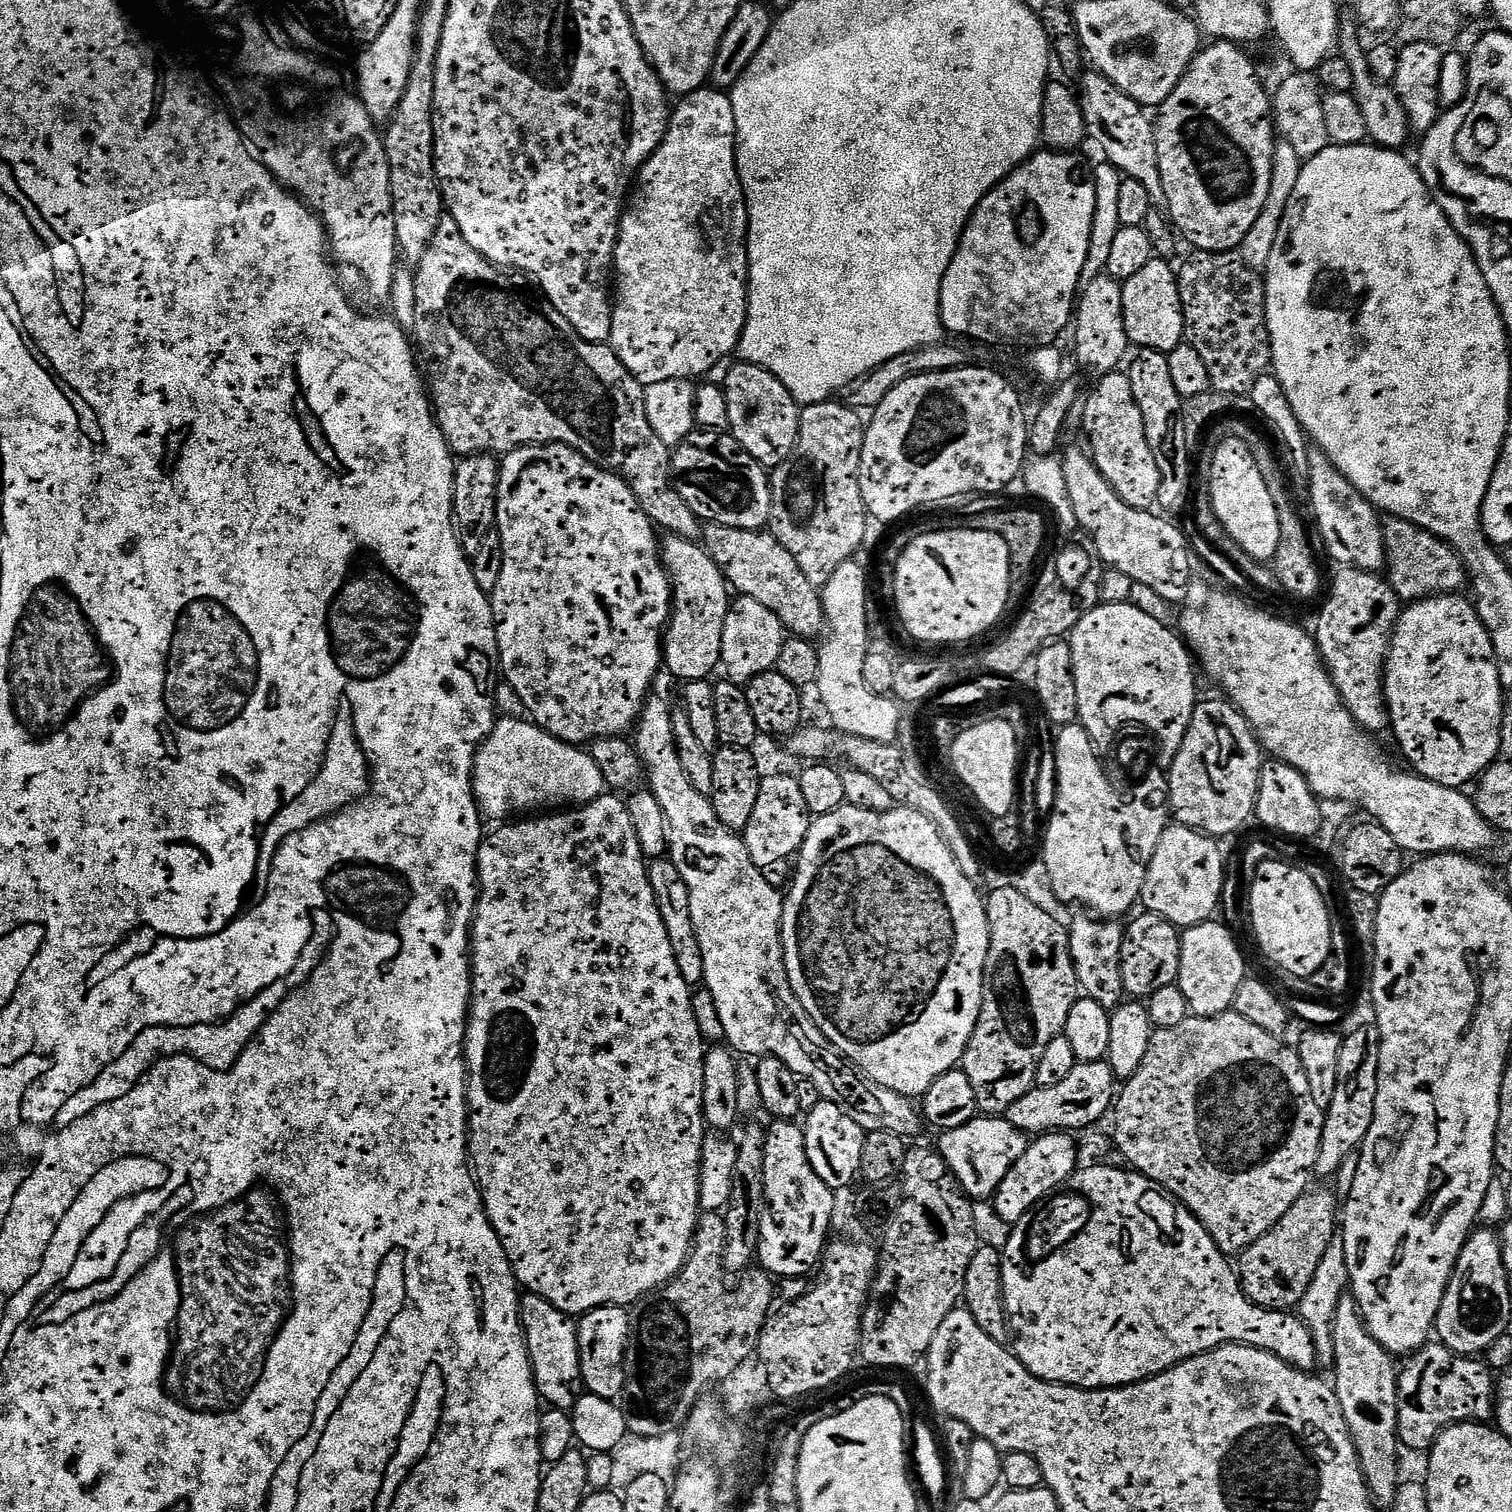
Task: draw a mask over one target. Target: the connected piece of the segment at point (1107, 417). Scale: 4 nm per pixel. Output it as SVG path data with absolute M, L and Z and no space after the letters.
M1115 370L1097 381L1098 386L1086 400L1082 414L1082 426L1090 442L1089 451L1094 457L1095 466L1111 489L1130 507L1149 511L1157 503L1162 474L1157 465L1157 453L1153 452L1148 442L1147 425L1138 405L1132 398L1130 377L1127 373L1122 374L1121 372Z

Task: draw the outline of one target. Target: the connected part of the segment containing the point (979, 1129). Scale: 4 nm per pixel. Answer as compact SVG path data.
M975 1116L962 1127L947 1130L940 1137L937 1151L961 1188L977 1201L993 1197L1009 1170L1022 1158L1025 1149L1023 1133L1004 1118L996 1116Z

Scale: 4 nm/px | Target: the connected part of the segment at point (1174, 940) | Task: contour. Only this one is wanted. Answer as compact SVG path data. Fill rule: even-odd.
M1142 912L1142 915L1125 929L1122 943L1121 974L1125 993L1144 998L1164 987L1175 985L1180 974L1181 954L1179 929L1153 913Z

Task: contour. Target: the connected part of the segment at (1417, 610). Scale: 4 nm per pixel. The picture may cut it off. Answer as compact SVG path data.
M1460 594L1433 595L1409 603L1400 613L1392 633L1388 657L1392 660L1392 672L1384 670L1384 699L1388 706L1391 731L1396 731L1396 740L1406 755L1416 763L1415 771L1420 776L1438 783L1444 776L1452 776L1444 764L1444 748L1460 748L1460 736L1488 736L1488 752L1476 756L1468 764L1464 776L1456 780L1469 780L1484 772L1496 757L1492 748L1501 748L1500 729L1506 703L1505 689L1500 686L1500 672L1496 669L1496 657L1492 655L1492 639L1486 626L1476 613L1471 599L1463 600Z

